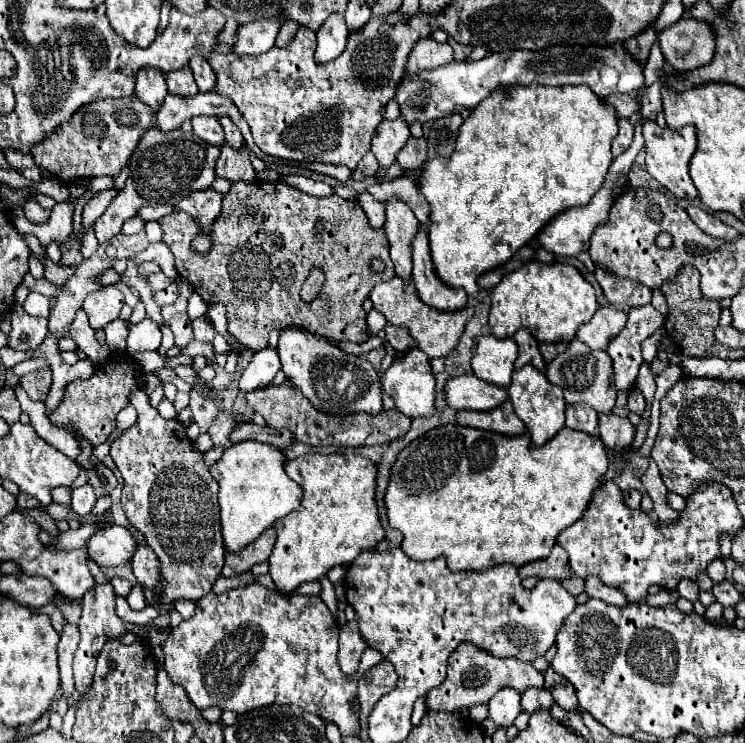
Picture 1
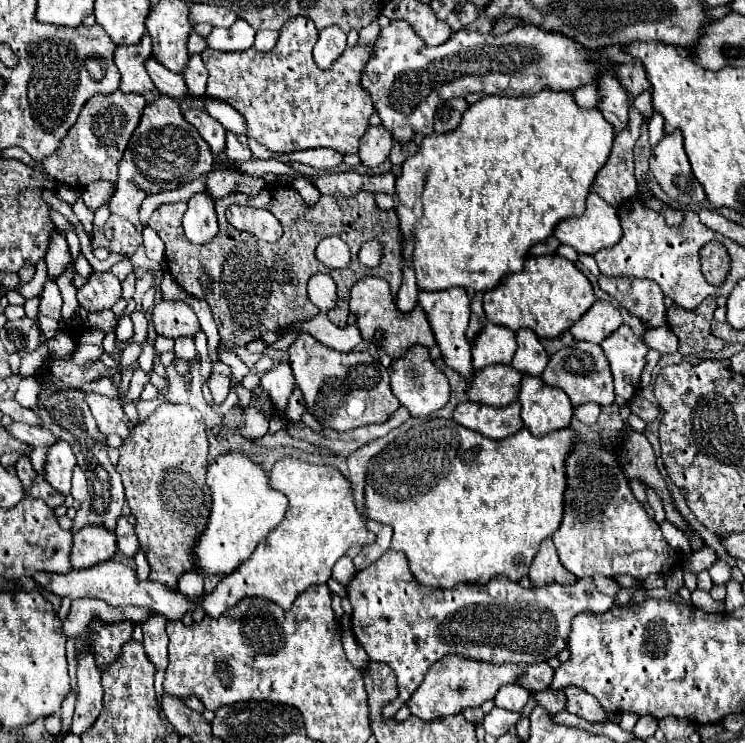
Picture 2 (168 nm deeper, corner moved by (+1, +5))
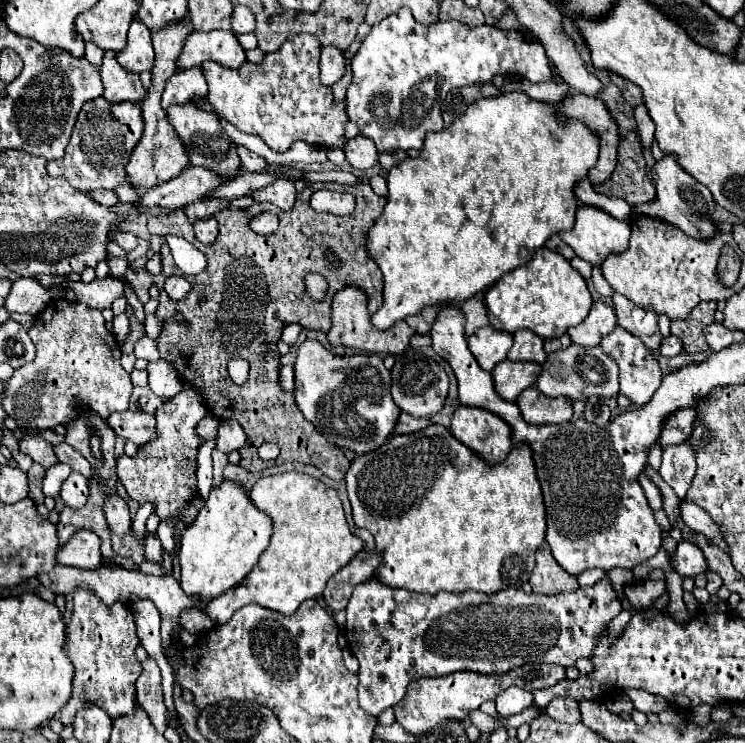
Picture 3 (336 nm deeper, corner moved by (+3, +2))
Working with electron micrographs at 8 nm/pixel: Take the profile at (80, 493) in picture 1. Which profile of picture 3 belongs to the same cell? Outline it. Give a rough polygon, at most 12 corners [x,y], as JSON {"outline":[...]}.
{"outline":[[72,472],[60,496],[70,508],[82,508],[88,498],[88,478]]}

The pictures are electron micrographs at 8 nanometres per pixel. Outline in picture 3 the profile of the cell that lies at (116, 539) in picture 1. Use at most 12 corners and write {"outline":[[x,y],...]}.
{"outline":[[78,530],[56,556],[62,566],[102,566],[102,540]]}

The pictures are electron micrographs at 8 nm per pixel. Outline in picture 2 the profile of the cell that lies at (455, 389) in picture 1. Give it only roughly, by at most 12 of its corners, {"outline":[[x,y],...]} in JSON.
{"outline":[[512,365],[474,373],[470,401],[502,407],[518,399],[524,373]]}

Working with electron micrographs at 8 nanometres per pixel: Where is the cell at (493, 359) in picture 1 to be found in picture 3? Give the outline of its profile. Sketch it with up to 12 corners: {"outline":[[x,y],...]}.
{"outline":[[480,328],[468,348],[484,370],[506,360],[512,334]]}

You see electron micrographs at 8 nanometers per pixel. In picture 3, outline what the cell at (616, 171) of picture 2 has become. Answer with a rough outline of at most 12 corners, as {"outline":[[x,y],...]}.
{"outline":[[572,94],[560,118],[582,120],[600,134],[600,156],[588,172],[592,186],[616,168],[618,124],[602,100]]}

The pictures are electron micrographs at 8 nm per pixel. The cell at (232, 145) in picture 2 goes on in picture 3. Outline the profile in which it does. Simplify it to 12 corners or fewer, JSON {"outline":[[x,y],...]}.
{"outline":[[238,146],[238,156],[248,172],[266,168],[266,160],[244,146]]}

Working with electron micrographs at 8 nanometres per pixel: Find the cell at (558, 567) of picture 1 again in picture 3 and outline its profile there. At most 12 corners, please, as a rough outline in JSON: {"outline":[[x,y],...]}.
{"outline":[[544,542],[530,586],[536,594],[574,592],[578,580],[562,570]]}

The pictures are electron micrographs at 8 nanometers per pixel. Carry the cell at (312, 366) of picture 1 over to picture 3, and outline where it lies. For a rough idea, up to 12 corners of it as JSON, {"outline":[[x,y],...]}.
{"outline":[[306,340],[296,404],[356,456],[400,416],[376,354],[352,358]]}

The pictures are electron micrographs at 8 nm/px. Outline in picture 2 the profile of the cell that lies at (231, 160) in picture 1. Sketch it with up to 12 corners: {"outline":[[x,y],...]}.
{"outline":[[212,169],[206,193],[216,201],[240,191],[256,195],[264,179]]}

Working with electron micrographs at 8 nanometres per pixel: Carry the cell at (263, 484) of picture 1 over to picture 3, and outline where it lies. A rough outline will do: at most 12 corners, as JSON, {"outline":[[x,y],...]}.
{"outline":[[222,480],[180,540],[180,586],[202,604],[242,582],[272,518]]}

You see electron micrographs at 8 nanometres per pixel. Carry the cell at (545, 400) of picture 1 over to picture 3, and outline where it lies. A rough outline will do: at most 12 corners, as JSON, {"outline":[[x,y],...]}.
{"outline":[[536,386],[516,400],[528,424],[572,418],[568,398],[550,398]]}

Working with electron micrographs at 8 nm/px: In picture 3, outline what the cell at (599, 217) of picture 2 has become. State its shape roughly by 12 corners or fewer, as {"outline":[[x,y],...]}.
{"outline":[[580,204],[558,236],[576,256],[600,264],[624,252],[630,224]]}

